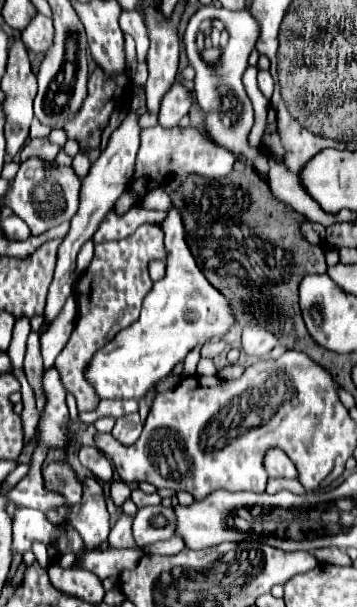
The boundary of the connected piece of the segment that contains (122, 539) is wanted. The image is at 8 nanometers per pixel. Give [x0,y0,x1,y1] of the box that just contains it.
[109,512,137,548]

